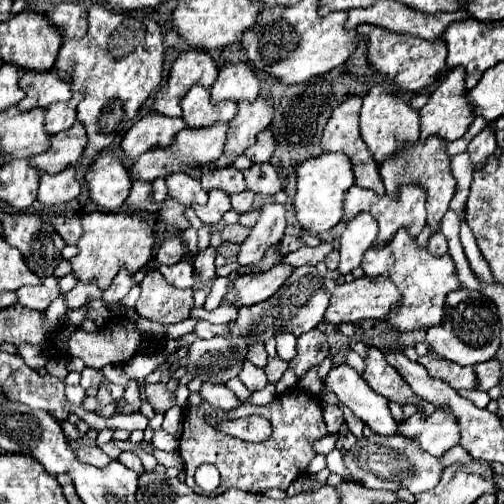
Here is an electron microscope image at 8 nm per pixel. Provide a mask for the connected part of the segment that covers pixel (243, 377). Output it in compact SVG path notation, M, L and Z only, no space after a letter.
M244 361L242 371L240 371L240 381L250 389L250 391L260 391L266 387L268 379L266 379L266 371L262 367L252 365L250 361Z

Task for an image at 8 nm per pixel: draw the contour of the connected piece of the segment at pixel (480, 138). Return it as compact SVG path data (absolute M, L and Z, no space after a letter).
M486 125L486 129L482 129L468 145L468 153L474 161L474 165L486 163L486 159L496 151L496 131Z

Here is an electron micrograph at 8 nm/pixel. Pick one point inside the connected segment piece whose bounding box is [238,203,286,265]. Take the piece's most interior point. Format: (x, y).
(269, 230)

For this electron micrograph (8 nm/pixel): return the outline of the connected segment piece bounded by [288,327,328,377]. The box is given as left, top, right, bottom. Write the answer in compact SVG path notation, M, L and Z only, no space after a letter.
M314 327L312 331L298 337L298 355L288 365L296 371L298 377L304 377L304 373L312 365L318 365L326 355L328 355L328 339L318 327Z

